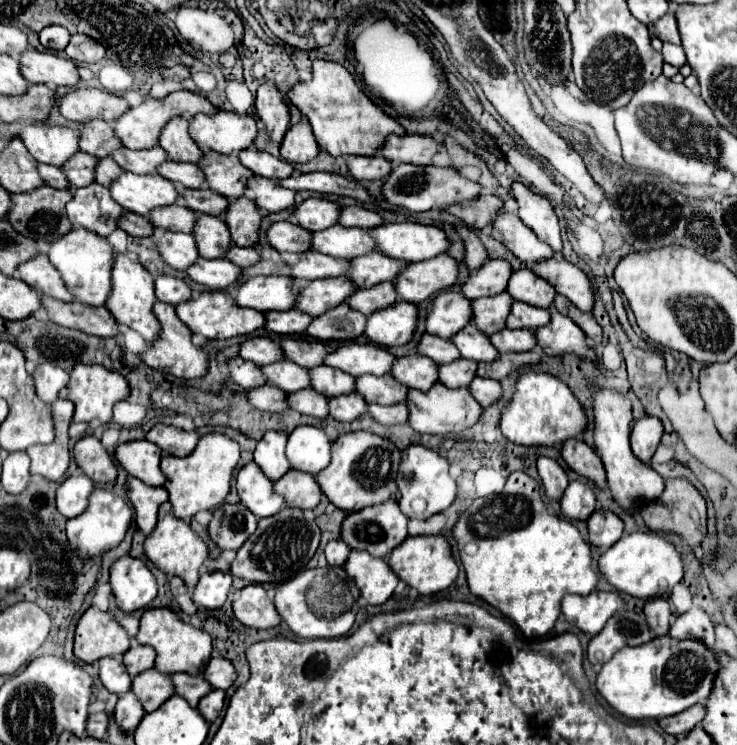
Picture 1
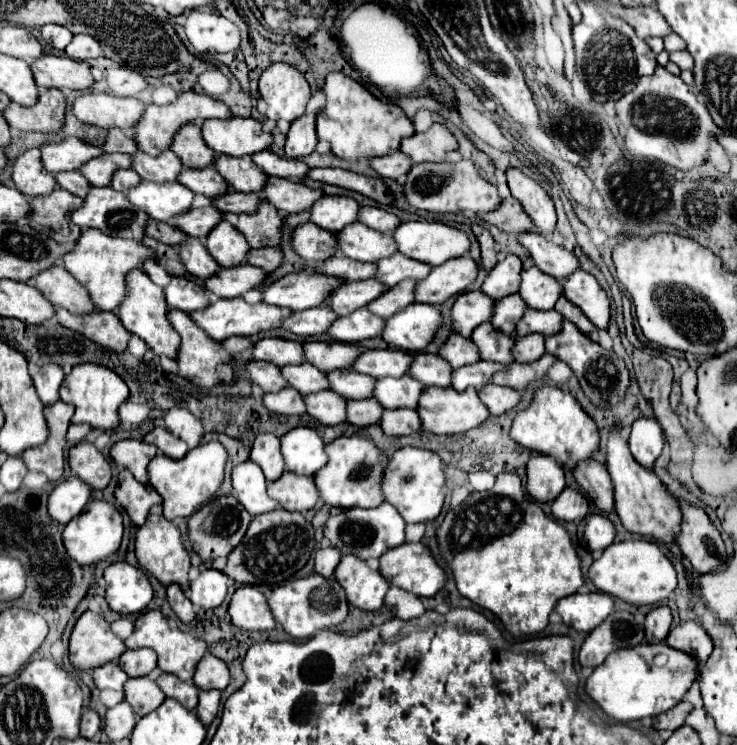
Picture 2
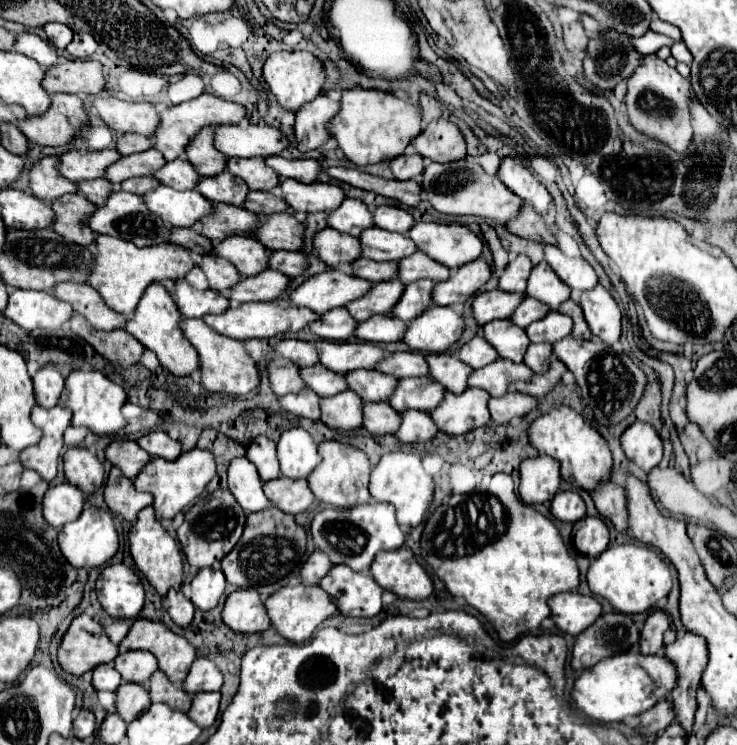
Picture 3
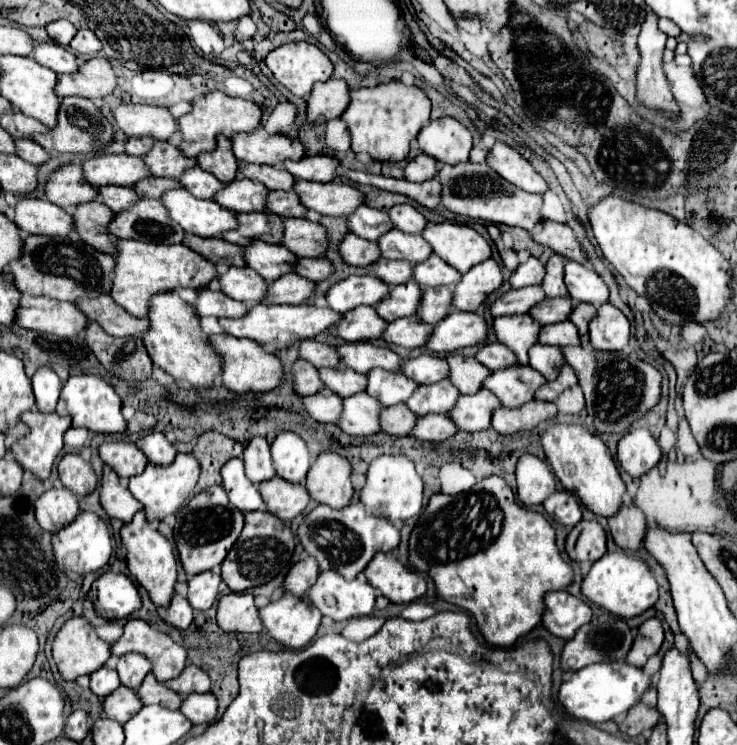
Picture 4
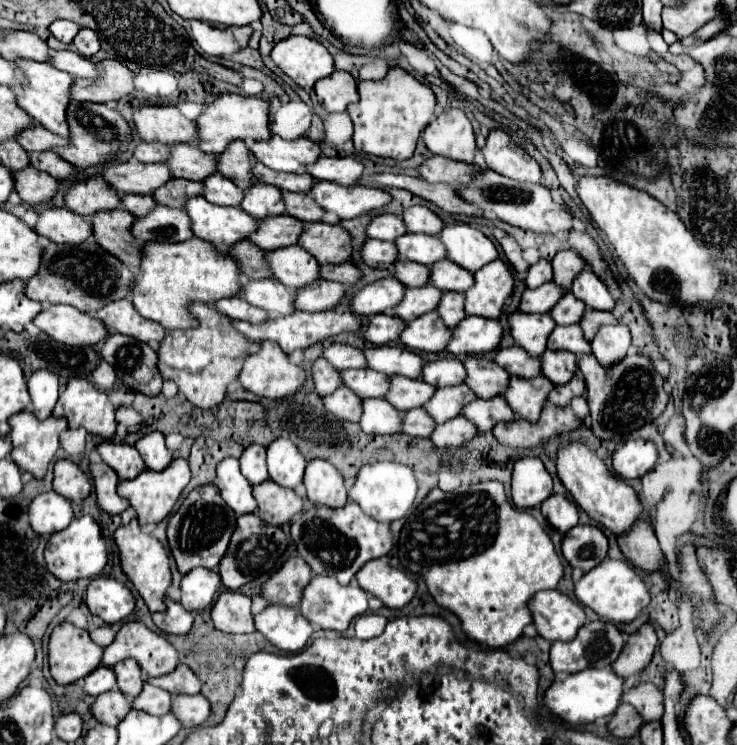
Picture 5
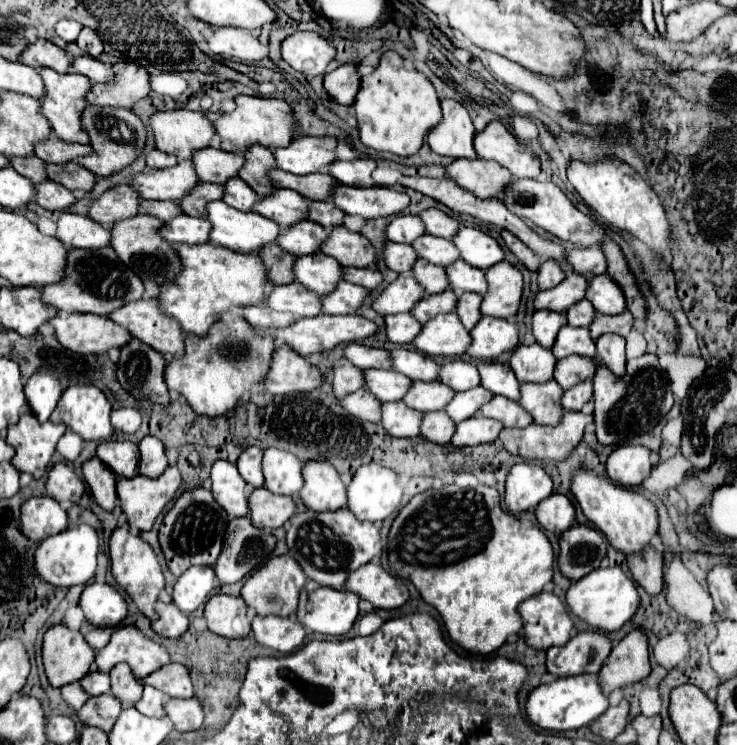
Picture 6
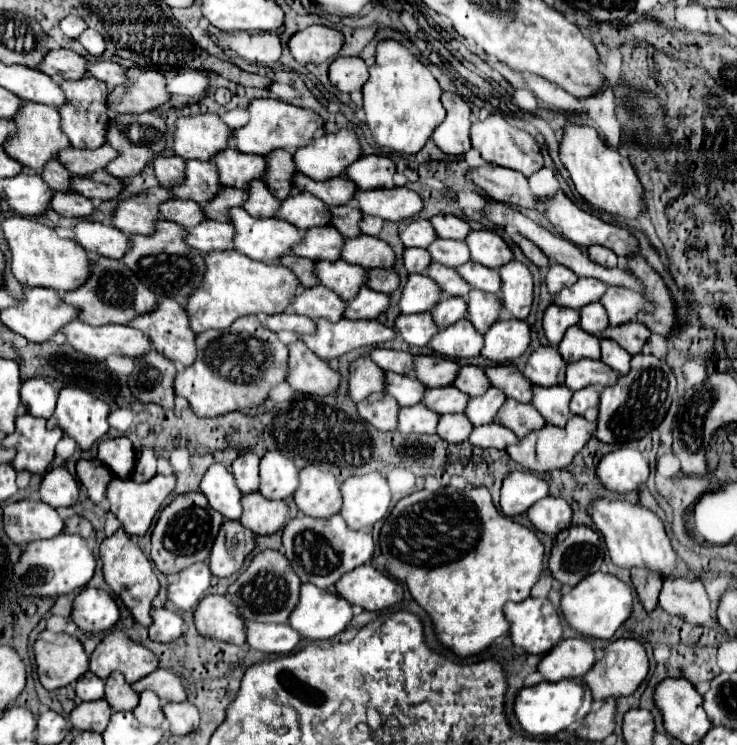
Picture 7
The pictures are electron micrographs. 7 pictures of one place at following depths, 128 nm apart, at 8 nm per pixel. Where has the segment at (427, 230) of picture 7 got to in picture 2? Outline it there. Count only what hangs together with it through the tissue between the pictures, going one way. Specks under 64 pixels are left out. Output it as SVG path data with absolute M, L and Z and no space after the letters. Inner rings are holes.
M324 196L312 206L312 222L330 230L340 232L344 226L356 222L360 204L350 196Z

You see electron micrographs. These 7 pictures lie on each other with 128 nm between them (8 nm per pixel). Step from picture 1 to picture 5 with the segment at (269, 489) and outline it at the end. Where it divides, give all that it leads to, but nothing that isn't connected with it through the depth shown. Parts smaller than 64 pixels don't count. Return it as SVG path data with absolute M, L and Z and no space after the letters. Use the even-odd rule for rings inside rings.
M222 460L216 466L216 486L224 502L236 516L256 512L256 500L252 496L252 484L240 474L238 460Z

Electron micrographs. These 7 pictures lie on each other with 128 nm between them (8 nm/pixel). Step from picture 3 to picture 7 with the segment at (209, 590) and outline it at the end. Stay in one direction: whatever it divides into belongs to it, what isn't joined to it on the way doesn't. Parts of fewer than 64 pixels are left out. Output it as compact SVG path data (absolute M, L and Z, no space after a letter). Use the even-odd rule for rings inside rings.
M196 562L182 572L174 574L168 584L168 602L176 610L194 610L198 602L204 598L210 586L210 568L206 562Z

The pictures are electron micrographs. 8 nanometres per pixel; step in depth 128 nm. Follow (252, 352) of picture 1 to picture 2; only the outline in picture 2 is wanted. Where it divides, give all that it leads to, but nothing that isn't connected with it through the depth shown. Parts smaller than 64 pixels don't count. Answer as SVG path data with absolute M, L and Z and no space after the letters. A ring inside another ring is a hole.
M264 338L254 346L254 360L266 360L280 368L288 366L288 364L302 364L304 348L296 340Z

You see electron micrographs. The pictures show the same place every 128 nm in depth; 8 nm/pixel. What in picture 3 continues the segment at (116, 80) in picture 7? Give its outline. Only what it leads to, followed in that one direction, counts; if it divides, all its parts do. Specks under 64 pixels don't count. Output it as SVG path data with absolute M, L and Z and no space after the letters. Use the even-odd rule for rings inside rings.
M28 32L18 34L16 52L26 54L28 58L36 60L42 68L50 68L50 66L54 66L54 64L58 64L62 60L60 54L58 54L58 50L52 44L44 42L40 36L28 34Z

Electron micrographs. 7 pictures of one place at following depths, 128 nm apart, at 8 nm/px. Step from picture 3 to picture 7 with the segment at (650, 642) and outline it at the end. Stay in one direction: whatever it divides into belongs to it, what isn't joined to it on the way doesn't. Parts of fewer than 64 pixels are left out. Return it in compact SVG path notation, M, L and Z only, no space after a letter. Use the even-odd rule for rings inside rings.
M618 638L604 648L604 656L596 660L588 676L584 676L584 682L588 684L594 700L606 700L630 696L646 678L646 674L648 674L648 656L644 646L636 638Z

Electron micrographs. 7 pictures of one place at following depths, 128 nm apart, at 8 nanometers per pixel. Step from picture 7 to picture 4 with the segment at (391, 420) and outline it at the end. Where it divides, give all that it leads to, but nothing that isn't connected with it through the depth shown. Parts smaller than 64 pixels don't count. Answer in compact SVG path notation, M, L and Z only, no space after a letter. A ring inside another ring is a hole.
M324 388L318 394L306 396L304 406L316 422L336 424L342 416L342 396L338 396L336 392L330 392L328 388Z

